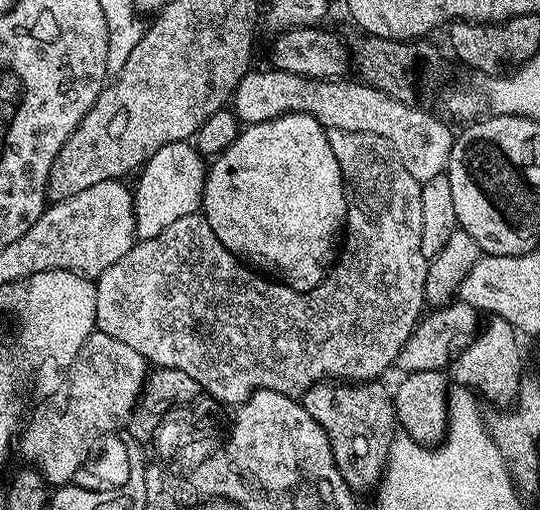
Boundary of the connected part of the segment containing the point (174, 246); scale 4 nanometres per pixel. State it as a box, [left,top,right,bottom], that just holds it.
[95,130,430,404]

